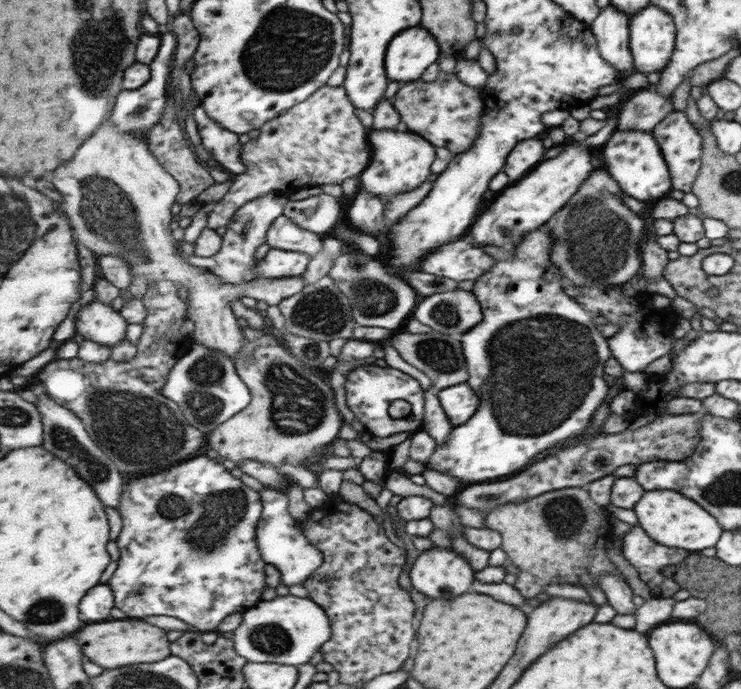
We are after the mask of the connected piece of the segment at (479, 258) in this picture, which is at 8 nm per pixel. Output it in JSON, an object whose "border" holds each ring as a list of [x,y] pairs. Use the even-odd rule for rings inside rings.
{"border":[[[466,240],[451,242],[439,246],[430,252],[427,262],[423,262],[421,270],[429,274],[437,274],[451,278],[455,282],[461,280],[475,280],[494,265],[494,258],[479,246],[473,246]]]}

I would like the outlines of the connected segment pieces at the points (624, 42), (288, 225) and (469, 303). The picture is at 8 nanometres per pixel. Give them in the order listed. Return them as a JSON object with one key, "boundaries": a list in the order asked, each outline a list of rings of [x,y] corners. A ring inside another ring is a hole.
{"boundaries":[[[[607,5],[589,26],[591,35],[598,40],[598,50],[602,58],[615,66],[619,74],[623,74],[621,82],[627,76],[635,74],[628,45],[628,20],[615,6]]],[[[283,215],[267,229],[266,241],[269,248],[299,251],[311,257],[321,250],[322,238],[322,234],[299,228]]],[[[451,290],[431,294],[415,306],[413,318],[439,334],[460,336],[481,321],[481,307],[474,294]]]]}

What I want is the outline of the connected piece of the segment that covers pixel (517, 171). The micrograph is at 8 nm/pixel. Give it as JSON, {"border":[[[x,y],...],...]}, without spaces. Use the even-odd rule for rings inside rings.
{"border":[[[539,140],[519,142],[519,146],[511,150],[511,158],[507,158],[507,170],[503,172],[507,174],[509,180],[519,180],[529,170],[533,170],[533,166],[541,160],[541,156],[543,156],[543,146]]]}

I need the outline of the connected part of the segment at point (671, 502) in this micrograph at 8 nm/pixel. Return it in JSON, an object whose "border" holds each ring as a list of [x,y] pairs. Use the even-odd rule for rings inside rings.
{"border":[[[657,490],[657,492],[645,492],[639,502],[632,509],[637,517],[637,524],[644,533],[663,546],[679,548],[688,553],[699,552],[703,548],[711,548],[717,542],[719,534],[722,534],[720,523],[714,515],[701,510],[693,500],[683,498],[681,494],[673,490]]]}

